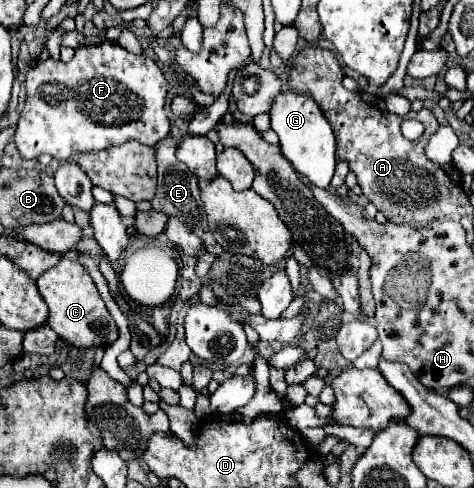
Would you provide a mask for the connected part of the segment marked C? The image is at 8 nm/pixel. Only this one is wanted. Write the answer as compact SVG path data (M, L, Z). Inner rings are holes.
M61 257L61 261L47 269L39 279L37 279L37 289L41 297L45 299L49 307L49 321L47 325L69 345L73 347L99 347L103 343L113 343L117 339L117 325L107 313L107 307L89 277L87 269L71 261L67 257Z

